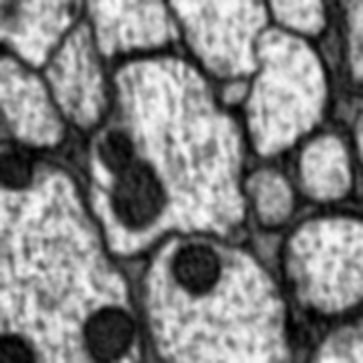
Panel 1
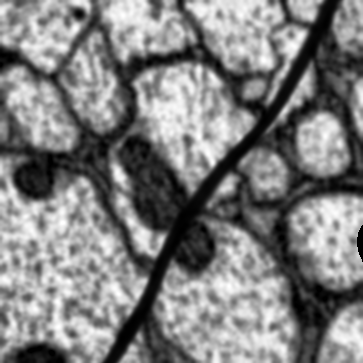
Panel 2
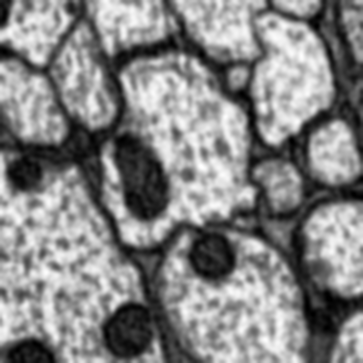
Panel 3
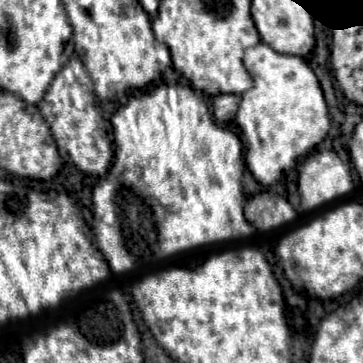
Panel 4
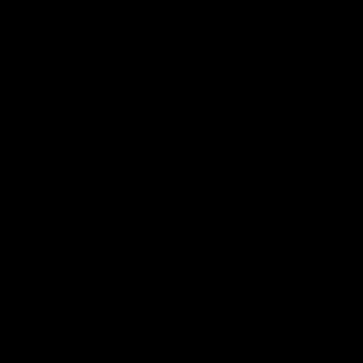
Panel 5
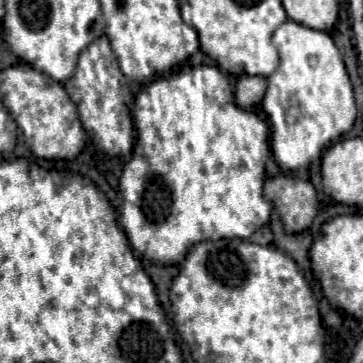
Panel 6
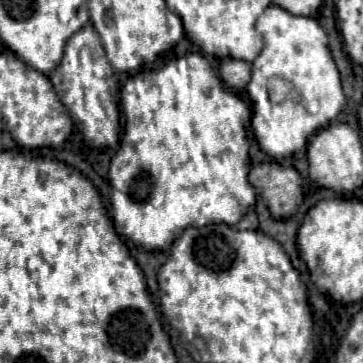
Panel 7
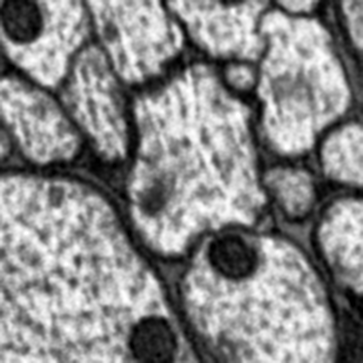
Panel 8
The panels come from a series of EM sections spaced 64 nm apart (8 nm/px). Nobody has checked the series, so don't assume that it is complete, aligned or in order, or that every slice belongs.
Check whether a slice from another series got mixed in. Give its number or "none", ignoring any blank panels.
none

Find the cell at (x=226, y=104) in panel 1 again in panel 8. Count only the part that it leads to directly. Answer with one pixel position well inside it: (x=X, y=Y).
(x=242, y=77)

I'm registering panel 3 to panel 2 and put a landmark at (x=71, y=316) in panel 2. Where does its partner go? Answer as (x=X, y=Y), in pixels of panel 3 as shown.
(x=59, y=309)

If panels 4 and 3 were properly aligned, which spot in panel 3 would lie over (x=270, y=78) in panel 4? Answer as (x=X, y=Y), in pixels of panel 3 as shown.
(x=280, y=45)

